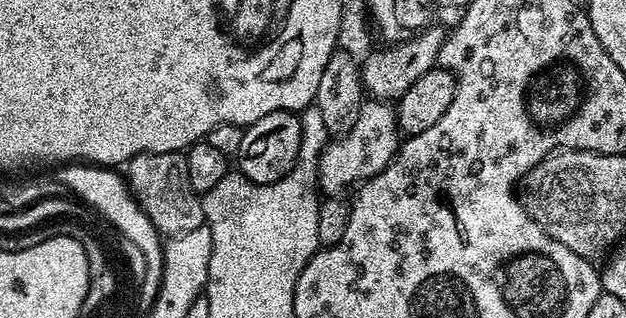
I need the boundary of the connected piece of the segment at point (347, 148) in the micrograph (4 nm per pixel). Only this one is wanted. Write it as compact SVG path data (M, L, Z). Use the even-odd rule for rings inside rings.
M364 101L358 121L346 134L333 138L320 154L320 191L336 197L347 187L355 188L361 181L375 177L396 158L402 132L396 121L396 108L388 101Z

